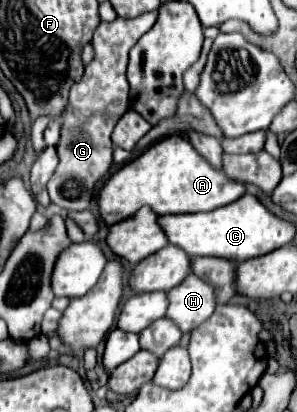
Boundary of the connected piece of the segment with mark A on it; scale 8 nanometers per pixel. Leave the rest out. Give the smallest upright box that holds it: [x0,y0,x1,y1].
[100,135,246,225]

